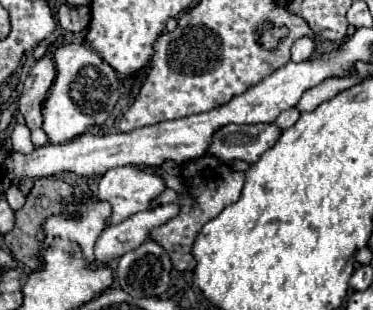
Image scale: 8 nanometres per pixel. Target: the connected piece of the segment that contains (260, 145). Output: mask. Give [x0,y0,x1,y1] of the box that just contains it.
[208,124,280,164]

